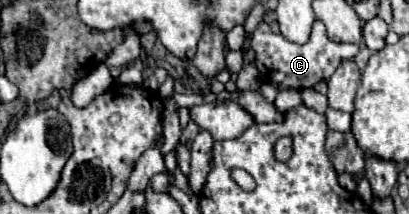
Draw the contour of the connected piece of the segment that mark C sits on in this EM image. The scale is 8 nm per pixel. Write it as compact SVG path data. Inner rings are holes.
M262 21L256 27L256 31L252 33L250 47L256 53L254 65L260 71L260 81L262 83L268 81L268 83L276 85L278 89L296 89L296 91L314 87L320 81L328 81L342 61L352 59L358 53L358 45L354 45L354 43L332 43L326 35L326 27L324 27L322 21L314 23L310 41L306 45L296 45L296 43L290 43L288 39L284 39L282 35L274 35L270 31L270 27ZM264 67L268 71L278 71L278 73L266 73Z

